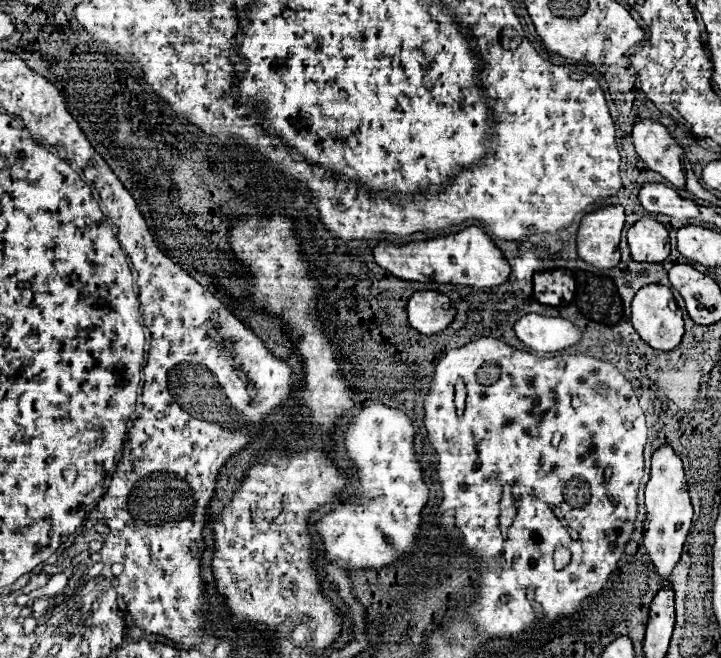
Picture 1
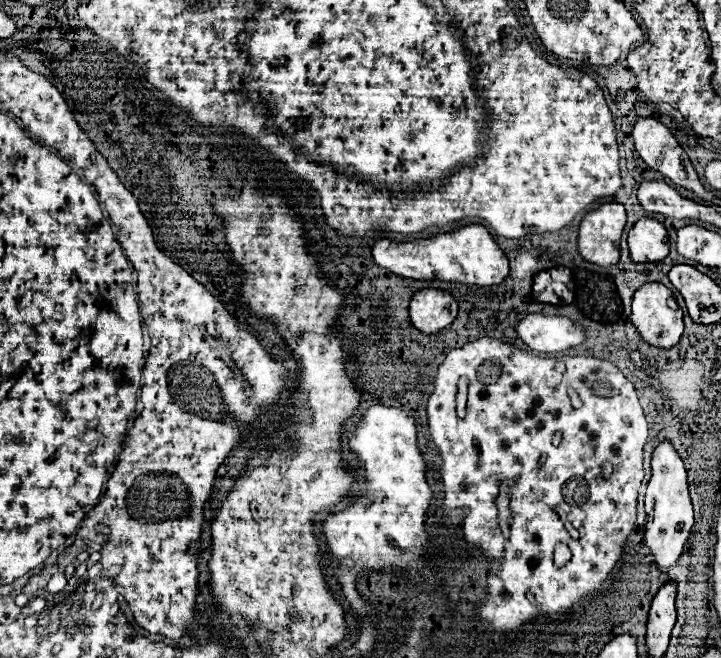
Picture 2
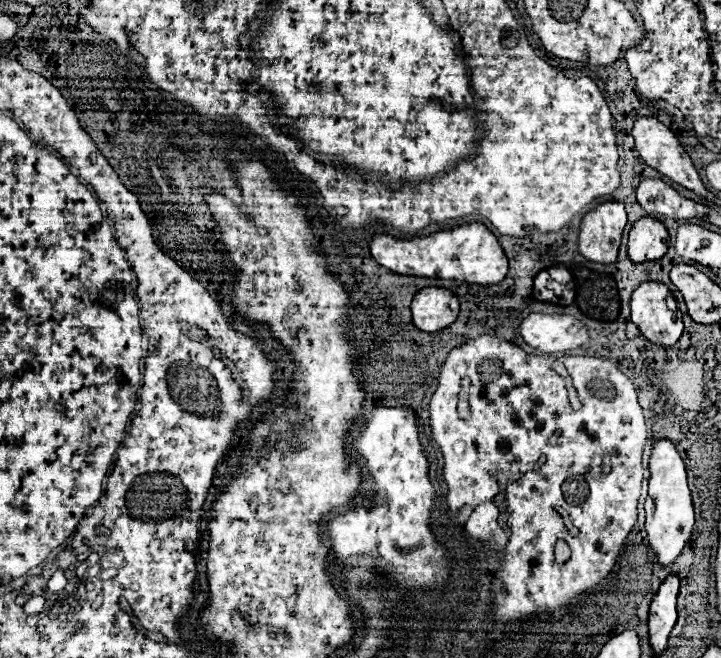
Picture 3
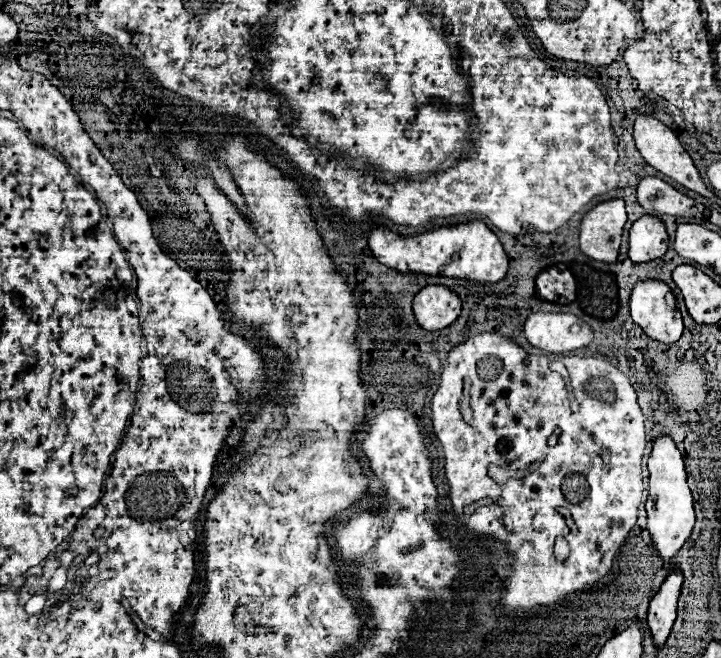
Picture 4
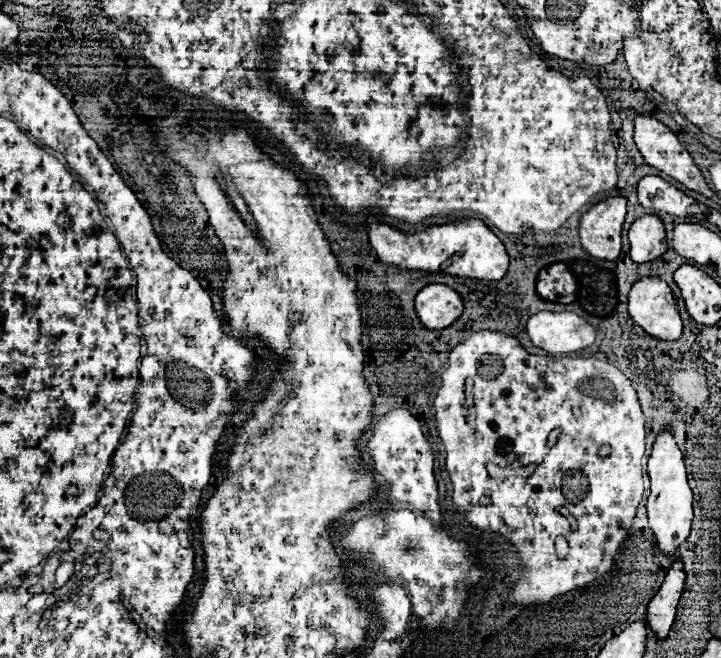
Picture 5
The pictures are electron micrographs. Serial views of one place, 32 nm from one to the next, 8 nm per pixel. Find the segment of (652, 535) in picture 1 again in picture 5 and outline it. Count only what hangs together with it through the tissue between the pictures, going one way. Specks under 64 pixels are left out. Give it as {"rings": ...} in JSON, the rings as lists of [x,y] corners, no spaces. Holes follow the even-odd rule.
{"rings":[[[662,432],[654,440],[654,450],[648,458],[648,474],[650,474],[650,496],[646,500],[648,524],[654,532],[656,544],[664,556],[672,556],[680,544],[688,538],[694,512],[692,512],[692,490],[686,482],[686,470],[682,462],[682,452],[678,450],[672,432]]]}

